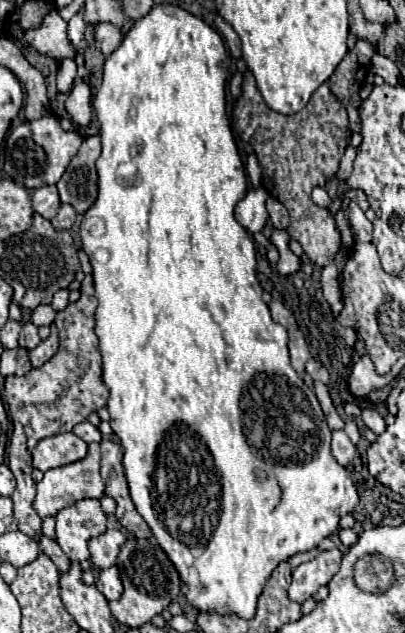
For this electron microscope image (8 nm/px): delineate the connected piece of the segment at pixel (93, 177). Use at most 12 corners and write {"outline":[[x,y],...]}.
{"outline":[[100,135],[86,137],[58,181],[62,203],[86,213],[98,195]]}

